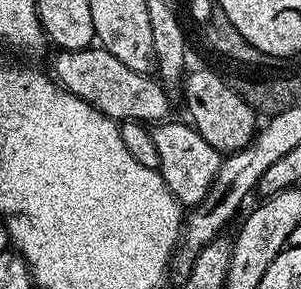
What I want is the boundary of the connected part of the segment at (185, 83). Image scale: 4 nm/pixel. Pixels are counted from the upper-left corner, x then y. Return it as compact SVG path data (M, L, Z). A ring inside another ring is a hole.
M195 69L184 76L181 82L183 101L187 104L190 124L195 130L221 155L236 153L251 141L257 132L257 114L249 103L237 92L231 89L226 80L222 81L211 69Z

